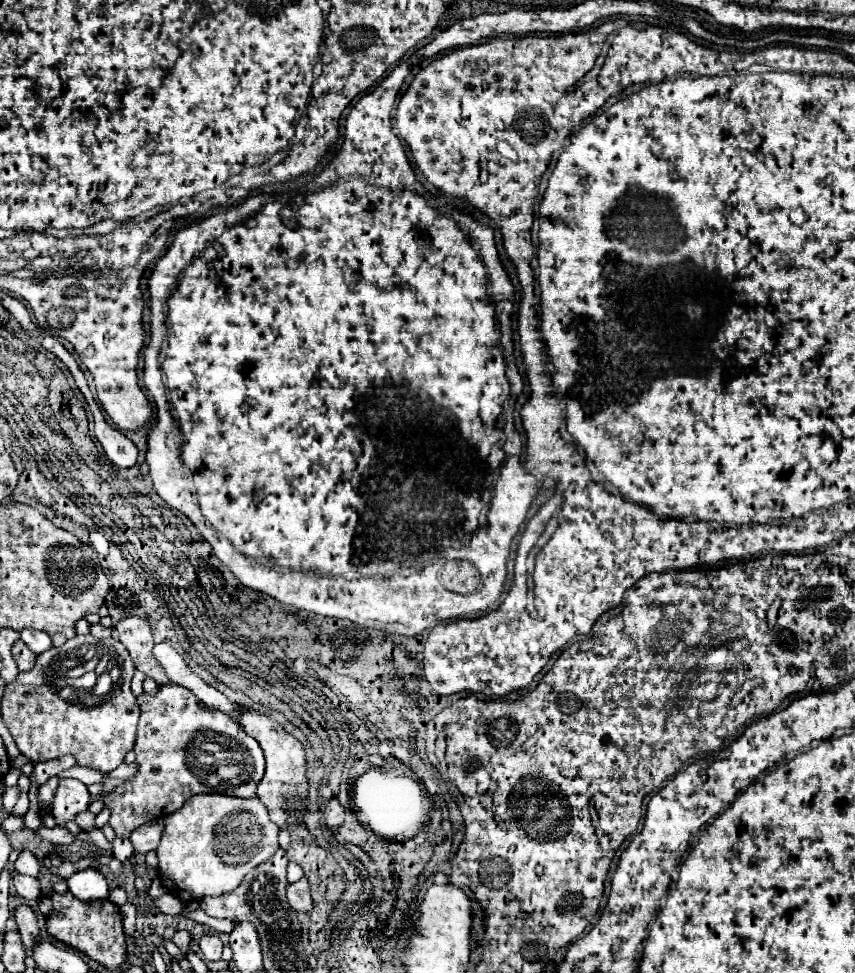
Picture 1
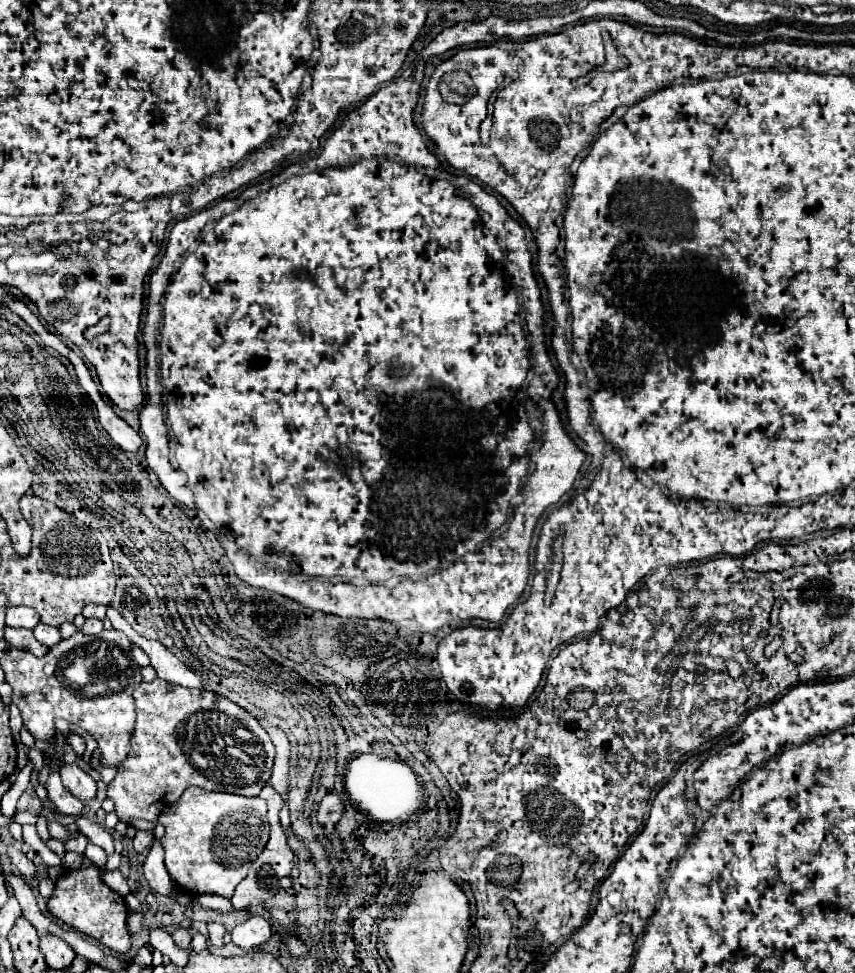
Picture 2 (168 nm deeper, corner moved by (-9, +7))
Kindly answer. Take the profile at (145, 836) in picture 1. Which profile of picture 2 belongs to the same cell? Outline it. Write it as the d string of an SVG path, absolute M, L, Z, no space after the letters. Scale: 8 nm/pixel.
M137 831L135 839L133 839L133 845L135 845L137 853L149 849L151 843L153 843L153 831Z

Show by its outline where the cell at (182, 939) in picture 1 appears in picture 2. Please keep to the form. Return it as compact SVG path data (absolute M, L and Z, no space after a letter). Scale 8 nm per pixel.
M179 927L179 929L175 929L175 933L173 933L173 941L175 941L177 947L181 947L181 949L189 949L189 947L191 947L191 933L189 933L189 929L187 929L187 927Z

